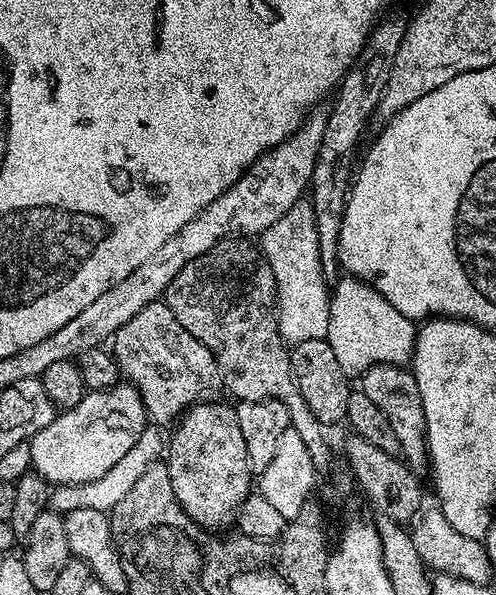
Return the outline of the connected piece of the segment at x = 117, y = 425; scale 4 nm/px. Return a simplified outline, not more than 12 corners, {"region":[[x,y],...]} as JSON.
{"region":[[133,385],[86,391],[30,438],[54,487],[98,481],[133,451]]}

